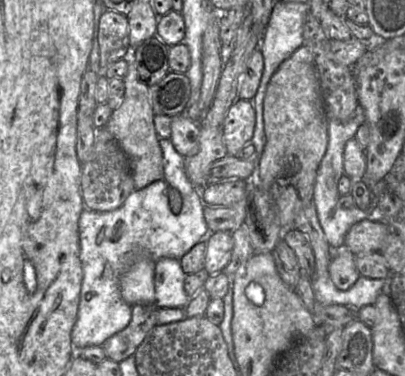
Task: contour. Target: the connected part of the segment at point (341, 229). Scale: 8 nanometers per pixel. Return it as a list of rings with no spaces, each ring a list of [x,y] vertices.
[[[358,105],[354,116],[346,121],[340,122],[339,120],[328,121],[328,143],[326,152],[318,167],[315,184],[313,200],[318,216],[320,226],[326,236],[329,245],[333,248],[344,247],[345,236],[348,230],[355,223],[367,219],[367,217],[377,207],[377,198],[373,195],[372,203],[368,210],[361,210],[357,206],[351,208],[343,208],[339,205],[338,200],[340,194],[338,192],[338,182],[344,174],[343,169],[343,154],[346,142],[354,138],[358,128],[365,123],[365,116],[362,108]]]

